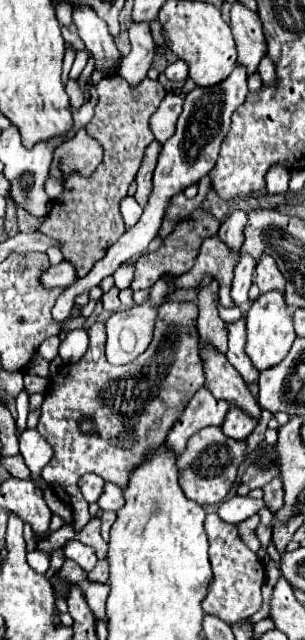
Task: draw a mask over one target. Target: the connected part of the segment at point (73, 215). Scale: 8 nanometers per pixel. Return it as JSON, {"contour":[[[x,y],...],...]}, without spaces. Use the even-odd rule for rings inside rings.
{"contour":[[[118,73],[106,77],[106,87],[96,87],[96,91],[98,103],[92,121],[86,125],[86,133],[102,145],[104,159],[90,177],[80,173],[64,177],[64,191],[52,201],[52,209],[40,225],[44,235],[60,243],[64,259],[76,265],[78,277],[86,277],[92,265],[104,257],[106,249],[110,249],[126,229],[118,205],[120,199],[126,197],[128,187],[138,173],[144,149],[154,141],[148,121],[166,95],[160,81],[144,79],[132,87]]]}

